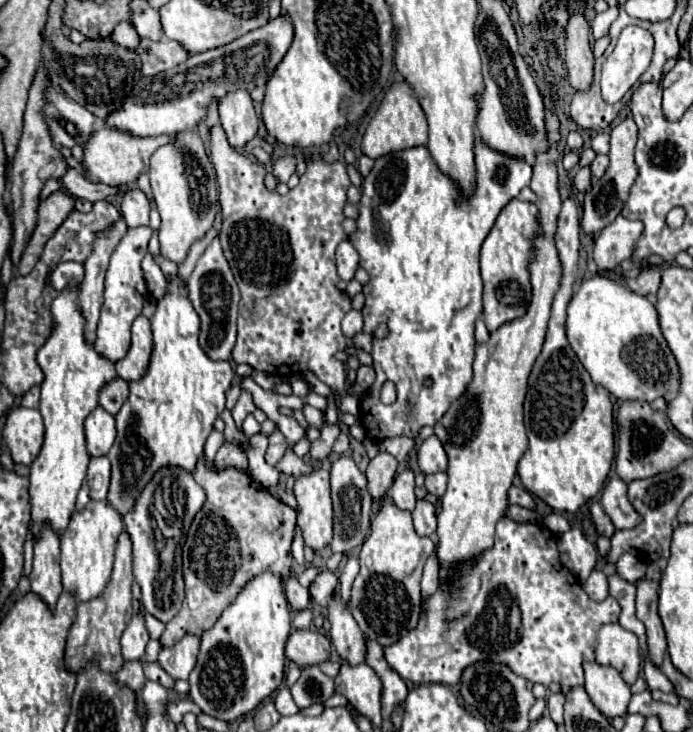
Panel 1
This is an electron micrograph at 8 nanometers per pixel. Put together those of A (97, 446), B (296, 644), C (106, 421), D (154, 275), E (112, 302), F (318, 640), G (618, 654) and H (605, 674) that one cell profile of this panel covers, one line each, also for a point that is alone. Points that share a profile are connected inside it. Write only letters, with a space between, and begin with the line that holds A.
A C
B F
D
E
G
H

